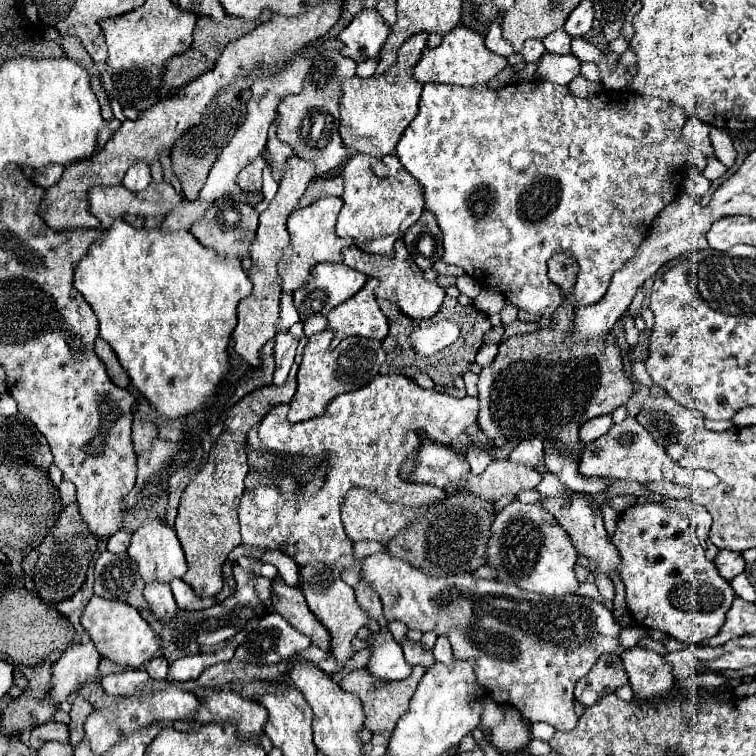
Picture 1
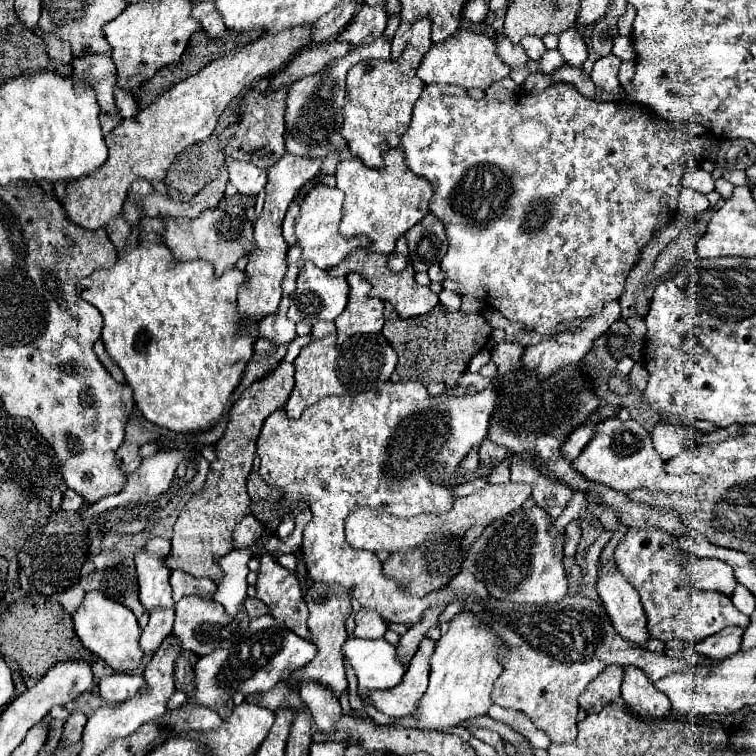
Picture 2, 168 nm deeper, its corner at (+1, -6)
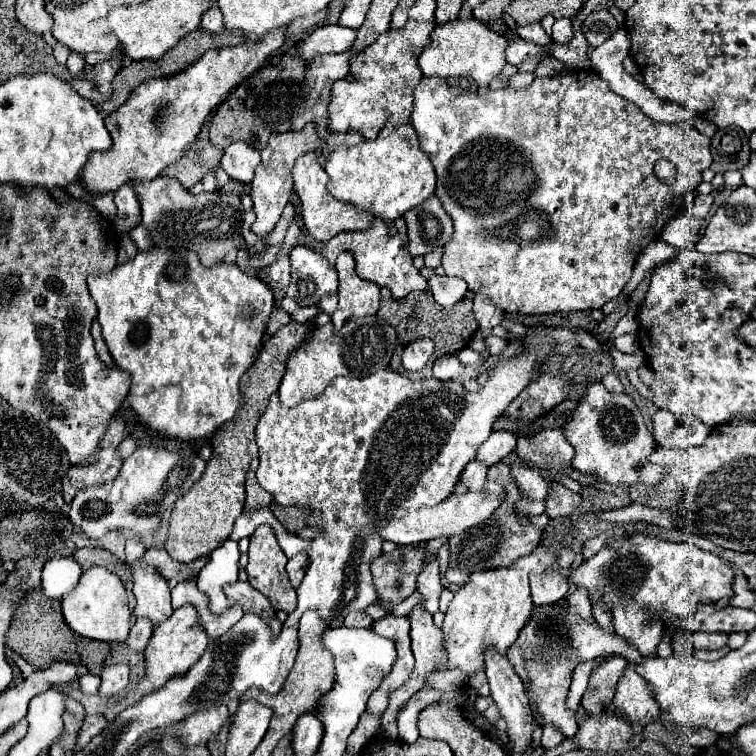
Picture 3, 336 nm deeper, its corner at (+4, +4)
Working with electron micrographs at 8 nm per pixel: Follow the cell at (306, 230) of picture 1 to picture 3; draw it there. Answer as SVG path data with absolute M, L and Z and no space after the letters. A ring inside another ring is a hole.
M306 152L302 154L292 170L294 176L294 190L302 200L302 220L306 230L320 242L330 240L332 236L336 236L338 232L348 232L348 230L366 230L370 228L374 216L368 210L360 210L348 202L340 202L338 198L334 198L328 192L328 176L324 172L324 168L320 166L316 152Z

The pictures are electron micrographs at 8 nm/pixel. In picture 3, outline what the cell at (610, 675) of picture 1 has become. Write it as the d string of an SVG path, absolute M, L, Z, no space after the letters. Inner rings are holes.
M610 656L590 674L588 690L582 696L582 706L588 714L602 714L616 692L616 682L624 674L628 662L622 656Z

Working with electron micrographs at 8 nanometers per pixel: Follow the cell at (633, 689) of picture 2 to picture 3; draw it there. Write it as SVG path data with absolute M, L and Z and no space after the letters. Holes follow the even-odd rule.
M628 664L622 680L618 682L614 706L630 720L638 724L648 724L660 716L658 702L654 700L652 688L646 680L638 678L634 672L634 664Z

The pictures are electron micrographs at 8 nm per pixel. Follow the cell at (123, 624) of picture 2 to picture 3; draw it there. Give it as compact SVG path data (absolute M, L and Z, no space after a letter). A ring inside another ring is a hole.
M92 566L82 574L80 584L62 600L62 614L76 634L92 640L124 642L130 630L130 608L124 582L102 566Z

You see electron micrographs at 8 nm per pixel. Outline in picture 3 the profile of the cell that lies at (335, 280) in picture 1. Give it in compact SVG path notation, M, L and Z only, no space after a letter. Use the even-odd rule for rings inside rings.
M296 246L290 252L290 286L286 296L294 298L300 306L316 306L324 294L338 290L338 274L316 250Z

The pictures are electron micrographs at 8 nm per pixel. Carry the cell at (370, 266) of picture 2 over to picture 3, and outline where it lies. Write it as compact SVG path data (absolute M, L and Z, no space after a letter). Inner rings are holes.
M374 218L374 224L366 232L340 232L324 244L310 238L308 246L314 248L316 252L320 252L330 264L336 262L336 256L340 252L344 252L344 250L352 252L356 258L356 274L378 286L386 286L392 292L392 298L398 300L414 290L428 290L428 284L426 284L426 278L422 278L422 274L412 264L412 256L408 252L408 236L406 236L404 218L396 220L396 228L398 228L398 232L394 236L390 236L388 224L380 218Z

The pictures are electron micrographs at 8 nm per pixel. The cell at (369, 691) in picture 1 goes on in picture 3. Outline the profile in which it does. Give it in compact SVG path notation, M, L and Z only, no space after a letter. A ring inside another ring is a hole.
M418 604L418 606L414 606L414 608L410 610L408 620L410 620L410 624L412 624L412 628L410 628L410 638L412 638L412 650L414 650L416 666L414 666L412 676L410 676L410 678L408 678L408 680L398 688L398 690L390 692L390 706L388 706L381 717L382 725L385 729L385 734L388 740L398 739L398 710L402 708L402 704L406 704L408 698L410 698L412 694L416 694L416 692L424 686L426 676L428 676L430 672L434 672L436 666L442 664L442 662L446 662L446 658L448 658L448 656L446 656L446 650L444 650L444 632L442 632L442 628L434 626L434 622L432 622L432 614L430 614L428 610L424 610L424 608Z

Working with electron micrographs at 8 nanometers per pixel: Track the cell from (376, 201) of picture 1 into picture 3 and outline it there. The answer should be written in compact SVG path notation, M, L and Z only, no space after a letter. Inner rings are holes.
M412 124L384 126L374 140L364 140L356 146L342 146L334 150L328 156L324 170L330 176L328 188L338 200L366 208L388 224L400 218L406 210L420 206L434 194L436 188L432 160L426 152L422 152Z

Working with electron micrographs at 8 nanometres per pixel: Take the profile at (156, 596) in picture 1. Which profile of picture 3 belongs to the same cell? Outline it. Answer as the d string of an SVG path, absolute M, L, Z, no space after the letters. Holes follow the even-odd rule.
M136 620L136 624L130 628L128 638L126 638L126 646L136 650L136 652L144 652L148 646L148 640L152 636L152 624L150 620Z

